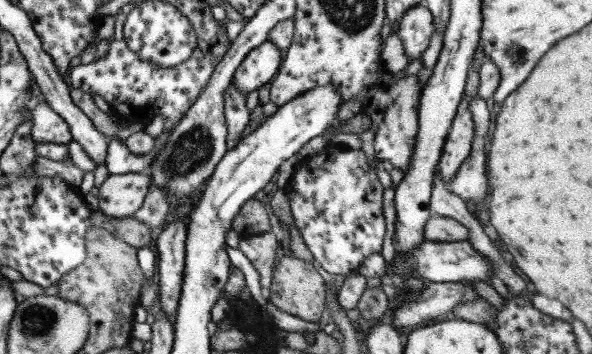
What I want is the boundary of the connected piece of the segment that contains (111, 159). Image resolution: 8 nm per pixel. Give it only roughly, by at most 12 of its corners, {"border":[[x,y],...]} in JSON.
{"border":[[172,130],[161,132],[143,155],[109,137],[104,157],[108,175],[135,174],[149,168]]}

